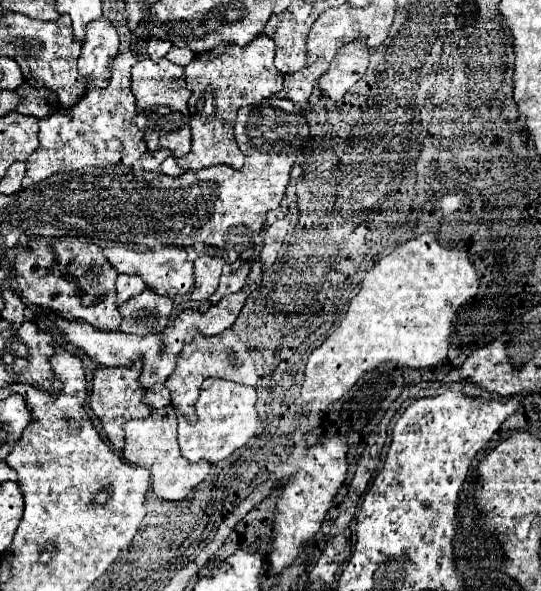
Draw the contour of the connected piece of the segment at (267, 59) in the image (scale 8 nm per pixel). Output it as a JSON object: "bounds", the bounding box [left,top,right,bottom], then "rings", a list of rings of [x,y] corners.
{"bounds":[177,34,285,170],"rings":[[[259,34],[247,46],[229,44],[225,48],[225,54],[219,54],[215,58],[195,56],[185,66],[185,82],[187,88],[191,90],[189,112],[191,112],[193,146],[185,158],[177,160],[181,168],[199,170],[213,164],[229,164],[233,168],[243,166],[245,156],[239,150],[237,140],[233,136],[237,110],[241,106],[257,104],[283,88],[285,74],[277,72],[273,58],[275,58],[275,42],[267,34]]]}

